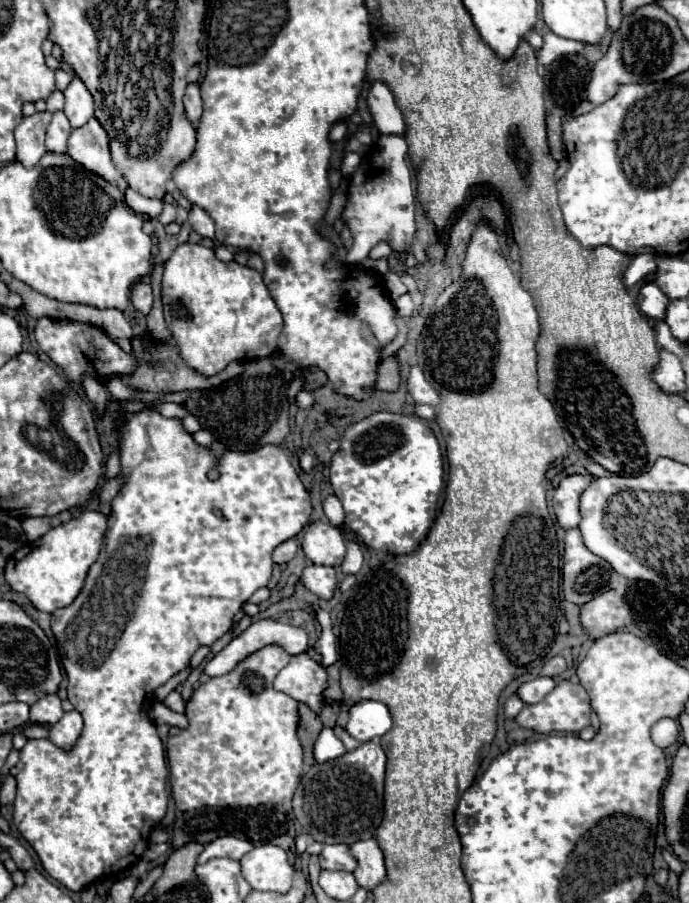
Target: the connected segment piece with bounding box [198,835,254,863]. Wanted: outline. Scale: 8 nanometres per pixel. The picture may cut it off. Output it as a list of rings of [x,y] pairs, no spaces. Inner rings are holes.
[[[222,835],[216,837],[212,843],[208,843],[202,853],[198,855],[198,863],[206,863],[212,857],[230,857],[230,859],[240,859],[244,853],[248,853],[254,845],[250,841],[238,839],[234,835]]]

